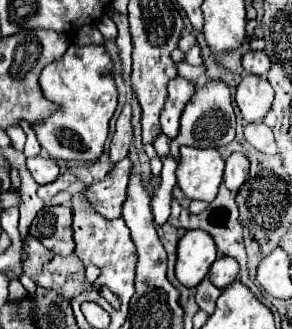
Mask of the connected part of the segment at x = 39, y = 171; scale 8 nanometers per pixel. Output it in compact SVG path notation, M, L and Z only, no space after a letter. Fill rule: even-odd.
M46 155L32 157L26 161L26 165L28 165L28 171L32 173L32 177L38 185L46 185L46 183L54 181L58 177L58 171L60 171L58 163Z

